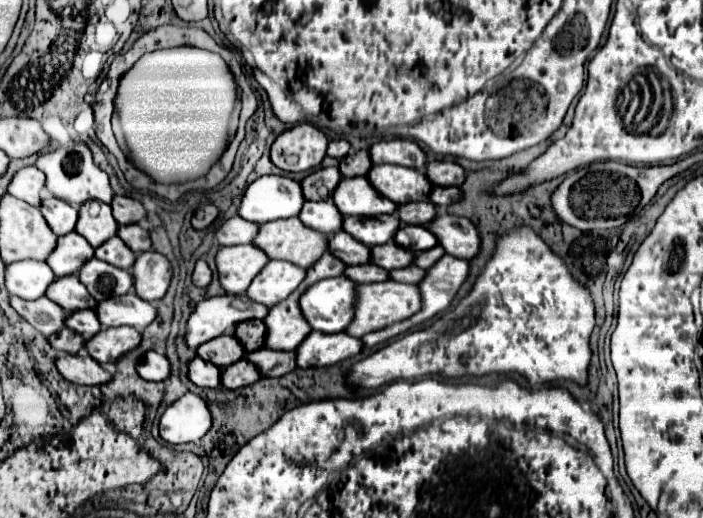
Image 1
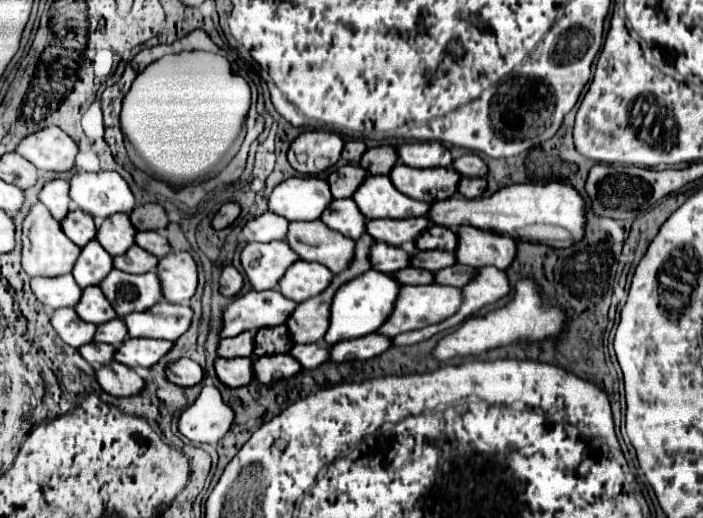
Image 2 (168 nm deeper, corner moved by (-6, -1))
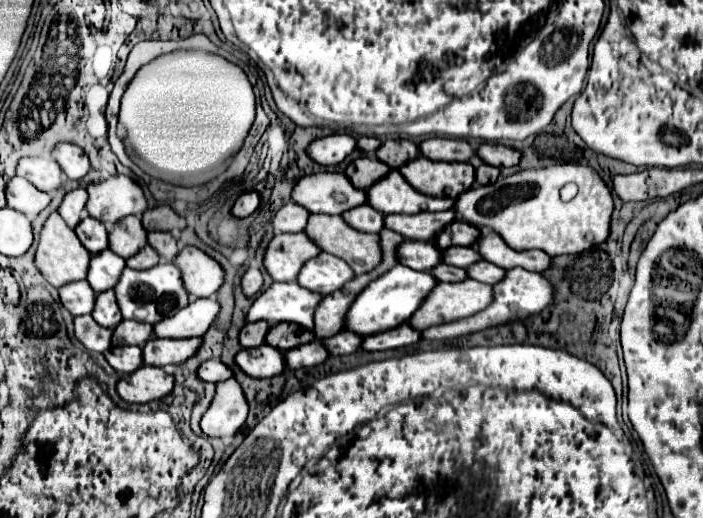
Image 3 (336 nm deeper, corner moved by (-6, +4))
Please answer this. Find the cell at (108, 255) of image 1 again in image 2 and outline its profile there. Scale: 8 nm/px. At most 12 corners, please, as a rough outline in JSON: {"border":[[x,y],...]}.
{"border":[[138,245],[114,257],[114,267],[126,273],[156,269],[158,257]]}

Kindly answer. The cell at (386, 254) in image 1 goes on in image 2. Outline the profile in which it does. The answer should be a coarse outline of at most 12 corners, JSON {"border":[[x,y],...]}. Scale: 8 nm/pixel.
{"border":[[414,251],[412,267],[436,271],[454,263],[448,251]]}

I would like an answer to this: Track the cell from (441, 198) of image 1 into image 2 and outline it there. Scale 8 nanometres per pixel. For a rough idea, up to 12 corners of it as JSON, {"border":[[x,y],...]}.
{"border":[[462,177],[458,193],[476,199],[486,191],[486,179]]}

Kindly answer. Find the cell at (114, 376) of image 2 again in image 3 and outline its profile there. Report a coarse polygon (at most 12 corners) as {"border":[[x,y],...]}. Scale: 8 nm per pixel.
{"border":[[146,366],[118,382],[132,404],[160,400],[174,390],[174,376]]}

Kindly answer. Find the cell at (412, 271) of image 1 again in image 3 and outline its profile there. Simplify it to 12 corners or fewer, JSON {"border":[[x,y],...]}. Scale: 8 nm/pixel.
{"border":[[486,260],[472,264],[466,272],[474,280],[498,284],[506,270]]}

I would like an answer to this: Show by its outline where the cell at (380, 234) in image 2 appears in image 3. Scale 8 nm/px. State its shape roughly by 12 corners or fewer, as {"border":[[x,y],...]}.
{"border":[[456,210],[390,214],[386,228],[408,240],[432,240]]}

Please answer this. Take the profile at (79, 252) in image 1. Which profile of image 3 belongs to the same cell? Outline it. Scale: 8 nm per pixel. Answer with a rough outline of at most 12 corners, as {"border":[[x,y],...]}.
{"border":[[112,250],[92,256],[88,284],[96,294],[118,284],[126,260]]}

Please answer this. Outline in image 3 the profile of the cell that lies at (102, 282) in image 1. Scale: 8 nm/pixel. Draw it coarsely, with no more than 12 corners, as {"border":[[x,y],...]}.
{"border":[[172,262],[124,268],[114,288],[126,320],[156,324],[192,296]]}

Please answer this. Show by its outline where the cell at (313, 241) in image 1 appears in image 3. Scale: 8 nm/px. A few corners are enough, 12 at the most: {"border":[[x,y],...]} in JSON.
{"border":[[312,214],[306,234],[356,274],[382,260],[380,236]]}

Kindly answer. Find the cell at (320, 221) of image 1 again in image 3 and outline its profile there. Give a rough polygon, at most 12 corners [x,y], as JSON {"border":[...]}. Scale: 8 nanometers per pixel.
{"border":[[370,204],[352,208],[342,218],[360,232],[380,232],[384,214]]}

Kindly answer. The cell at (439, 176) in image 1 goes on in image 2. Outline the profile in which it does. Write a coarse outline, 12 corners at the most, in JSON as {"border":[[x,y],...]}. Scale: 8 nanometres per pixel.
{"border":[[478,155],[454,159],[462,177],[484,177],[488,171]]}

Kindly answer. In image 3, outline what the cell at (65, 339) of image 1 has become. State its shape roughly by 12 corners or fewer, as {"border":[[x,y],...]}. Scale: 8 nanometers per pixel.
{"border":[[114,346],[104,356],[120,374],[144,366],[138,346]]}

